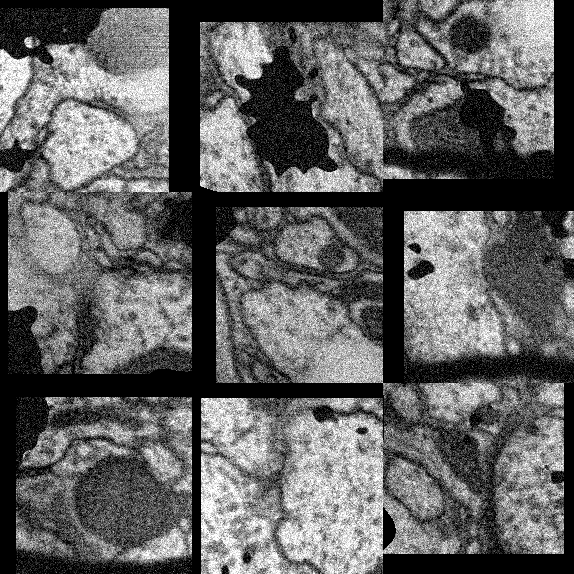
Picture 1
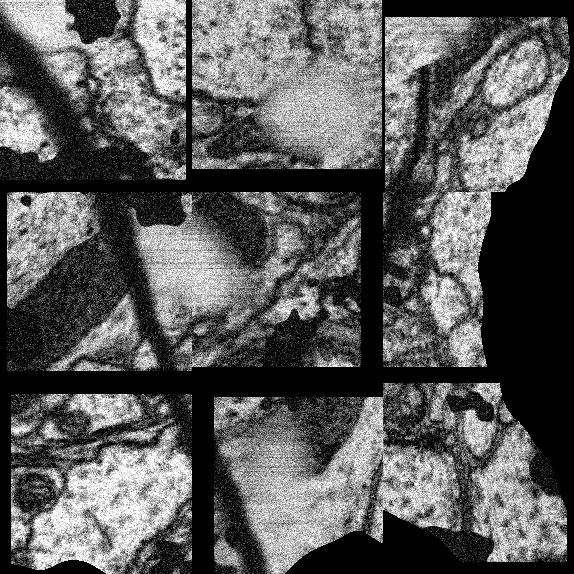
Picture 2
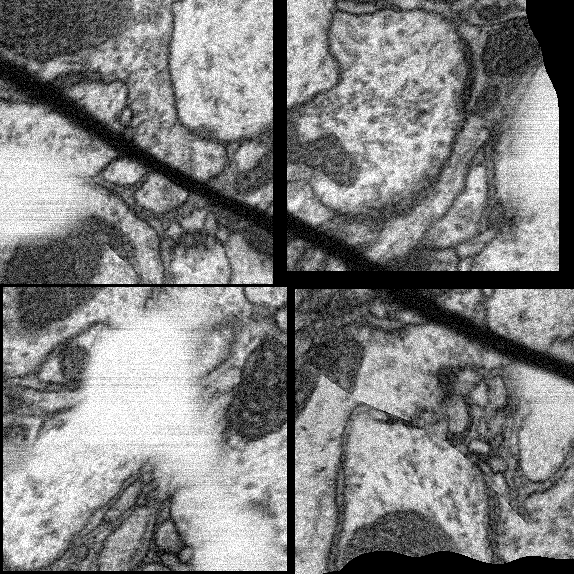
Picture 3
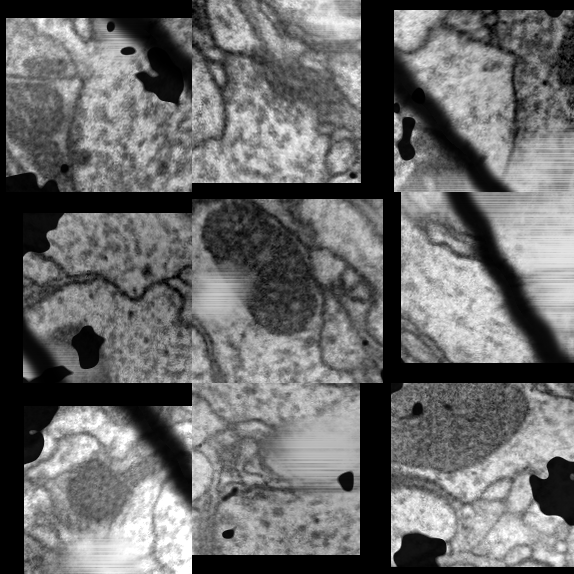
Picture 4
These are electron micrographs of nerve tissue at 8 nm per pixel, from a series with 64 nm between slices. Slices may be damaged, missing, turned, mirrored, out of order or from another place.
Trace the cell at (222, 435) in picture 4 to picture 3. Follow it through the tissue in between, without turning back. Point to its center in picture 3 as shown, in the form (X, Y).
(497, 395)

